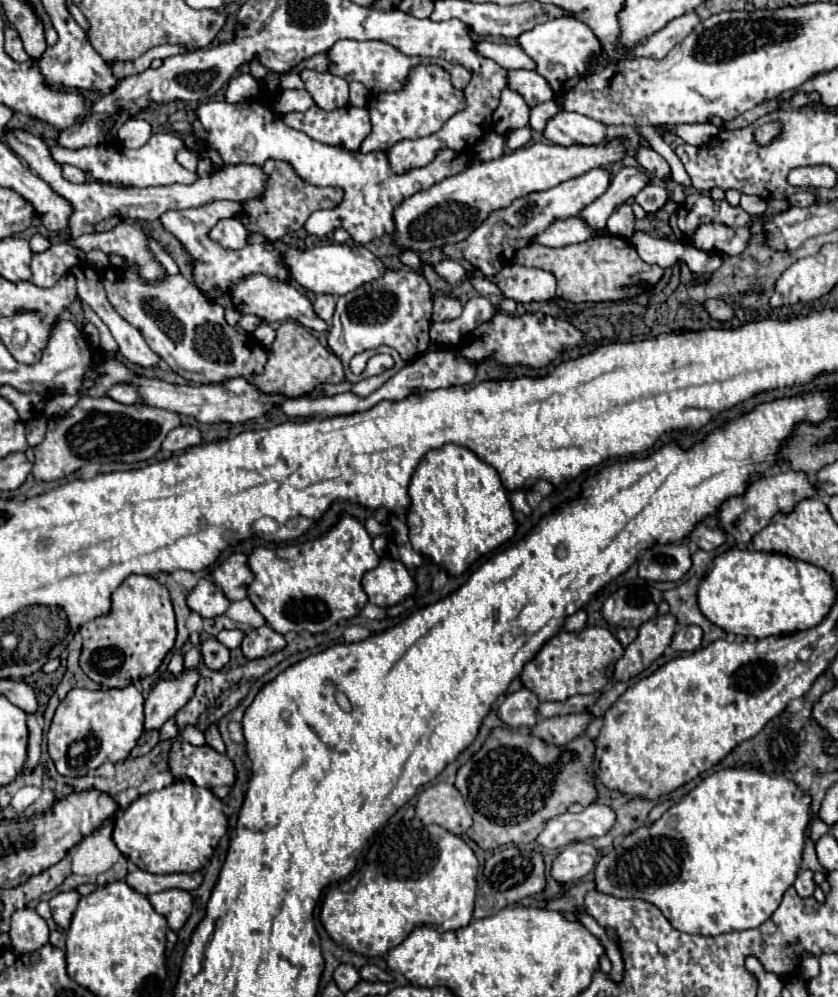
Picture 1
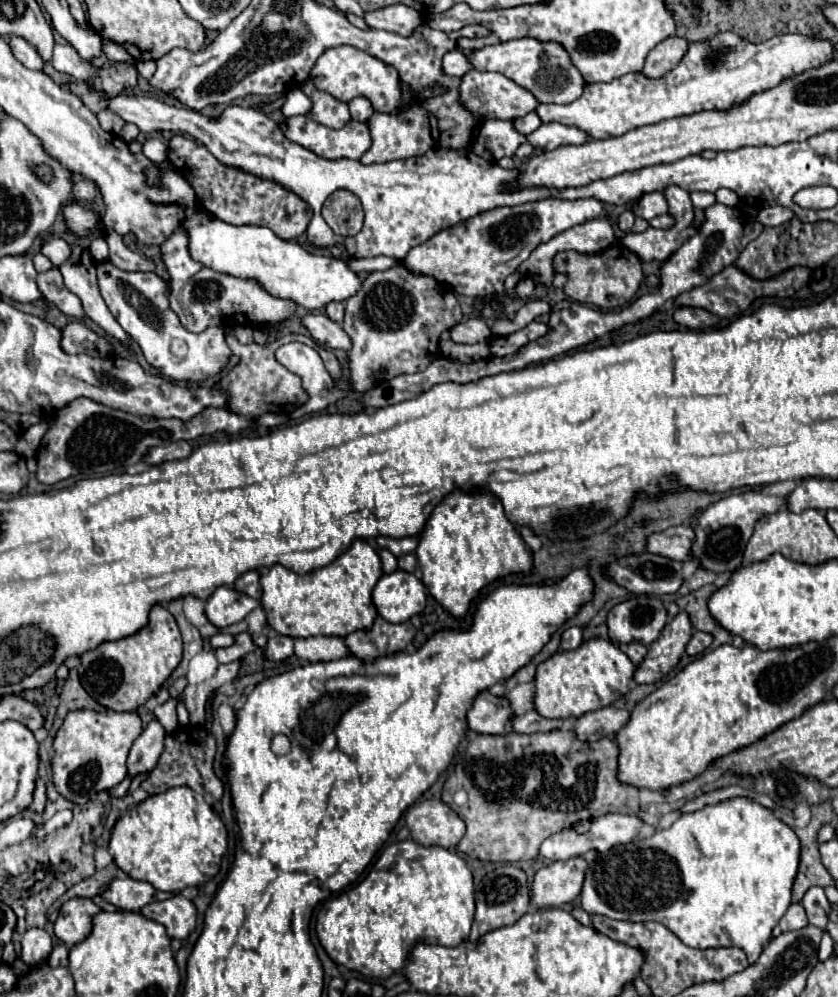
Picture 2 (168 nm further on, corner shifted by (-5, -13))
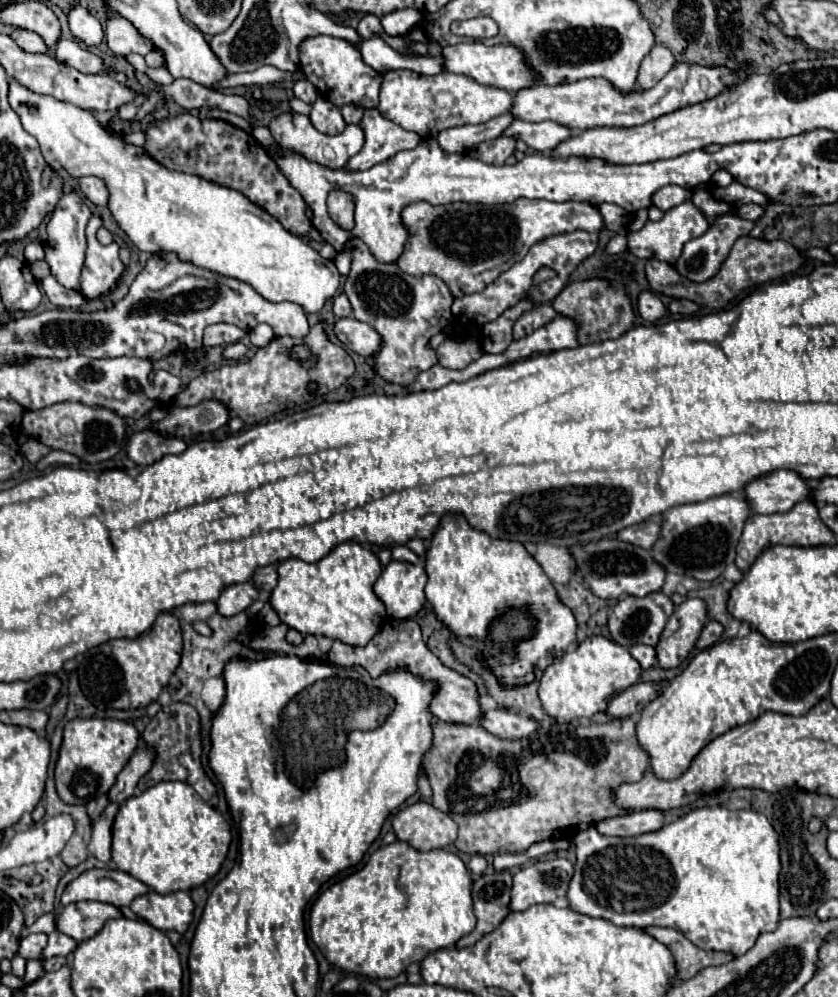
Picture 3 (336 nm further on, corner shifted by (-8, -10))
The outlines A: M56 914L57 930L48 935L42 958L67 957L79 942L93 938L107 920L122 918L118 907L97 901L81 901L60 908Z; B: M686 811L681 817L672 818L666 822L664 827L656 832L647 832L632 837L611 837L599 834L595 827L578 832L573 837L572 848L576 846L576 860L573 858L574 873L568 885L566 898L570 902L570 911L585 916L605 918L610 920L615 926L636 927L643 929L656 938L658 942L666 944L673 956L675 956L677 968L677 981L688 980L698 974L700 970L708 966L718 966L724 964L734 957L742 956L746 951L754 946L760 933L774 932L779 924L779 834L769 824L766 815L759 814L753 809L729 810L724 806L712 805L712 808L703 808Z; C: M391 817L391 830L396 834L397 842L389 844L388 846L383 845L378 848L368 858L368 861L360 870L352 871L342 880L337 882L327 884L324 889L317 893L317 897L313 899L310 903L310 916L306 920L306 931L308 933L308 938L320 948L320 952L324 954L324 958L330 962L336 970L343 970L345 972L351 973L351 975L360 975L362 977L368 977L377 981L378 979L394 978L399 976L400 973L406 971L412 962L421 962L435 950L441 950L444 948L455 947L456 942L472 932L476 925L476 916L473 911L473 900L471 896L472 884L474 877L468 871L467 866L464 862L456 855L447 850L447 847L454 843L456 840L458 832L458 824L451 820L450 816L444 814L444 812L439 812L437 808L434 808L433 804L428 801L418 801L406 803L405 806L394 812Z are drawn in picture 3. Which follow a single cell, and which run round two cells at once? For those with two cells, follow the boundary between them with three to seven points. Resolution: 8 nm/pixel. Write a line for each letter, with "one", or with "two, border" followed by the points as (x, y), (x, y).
A: two, border (57, 929), (73, 937), (78, 942)
B: two, border (643, 929), (652, 925), (672, 927), (703, 949), (726, 951), (735, 956)
C: two, border (398, 841), (405, 841), (420, 851), (434, 848), (446, 849)

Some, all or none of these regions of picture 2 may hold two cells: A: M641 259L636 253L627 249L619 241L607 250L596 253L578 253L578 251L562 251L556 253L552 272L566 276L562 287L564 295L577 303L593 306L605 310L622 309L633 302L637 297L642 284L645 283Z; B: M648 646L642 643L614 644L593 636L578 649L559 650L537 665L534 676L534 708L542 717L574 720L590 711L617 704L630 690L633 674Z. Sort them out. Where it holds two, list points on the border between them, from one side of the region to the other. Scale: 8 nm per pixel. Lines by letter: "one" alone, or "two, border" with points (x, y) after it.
A: one
B: two, border (621, 645), (620, 647), (626, 656), (636, 665)

